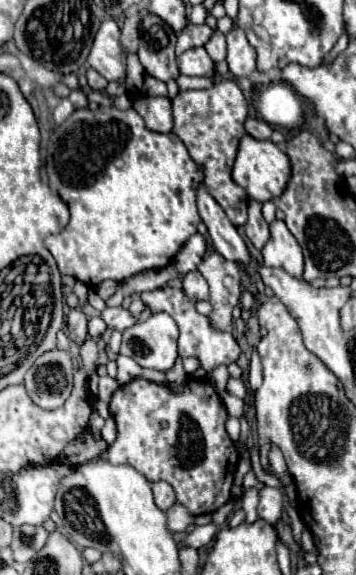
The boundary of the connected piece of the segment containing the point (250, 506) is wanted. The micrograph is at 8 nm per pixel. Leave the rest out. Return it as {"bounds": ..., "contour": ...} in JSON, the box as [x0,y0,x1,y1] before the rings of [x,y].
{"bounds":[241,487,259,523],"contour":[[[241,487],[243,495],[241,495],[241,507],[247,513],[247,523],[255,523],[257,521],[257,503],[259,503],[259,489],[255,487]]]}

